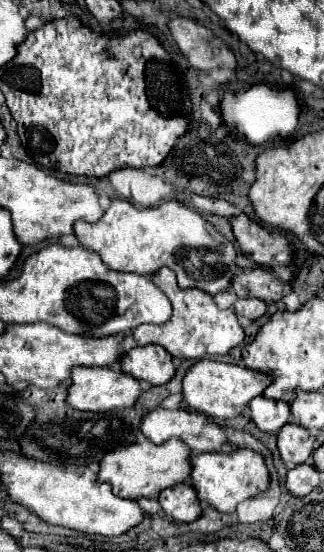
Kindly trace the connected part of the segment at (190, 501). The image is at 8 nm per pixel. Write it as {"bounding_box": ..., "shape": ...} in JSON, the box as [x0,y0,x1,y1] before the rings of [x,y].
{"bounding_box":[158,483,202,523],"shape":[[[180,483],[176,487],[168,487],[168,491],[162,491],[158,497],[164,513],[172,517],[174,521],[192,523],[202,515],[200,499],[196,495],[196,489],[188,483]]]}

